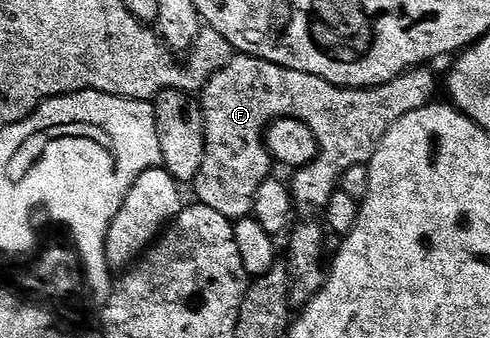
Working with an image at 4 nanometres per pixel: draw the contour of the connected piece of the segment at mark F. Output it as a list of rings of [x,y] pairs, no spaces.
[[[238,54],[227,66],[219,69],[215,77],[205,86],[201,93],[202,111],[205,123],[205,149],[203,165],[193,182],[196,200],[215,209],[230,221],[248,218],[252,212],[255,193],[263,181],[270,178],[274,162],[269,158],[265,147],[264,136],[267,127],[277,119],[302,120],[307,129],[315,133],[317,157],[311,165],[300,168],[291,179],[291,190],[296,210],[324,212],[325,206],[341,185],[343,173],[368,165],[379,149],[381,139],[407,113],[425,107],[434,102],[437,95],[437,75],[432,66],[412,67],[404,71],[398,79],[393,79],[381,87],[337,87],[334,83],[323,81],[311,73],[299,73],[295,69],[280,67],[268,63],[266,59],[252,59],[249,55]]]

